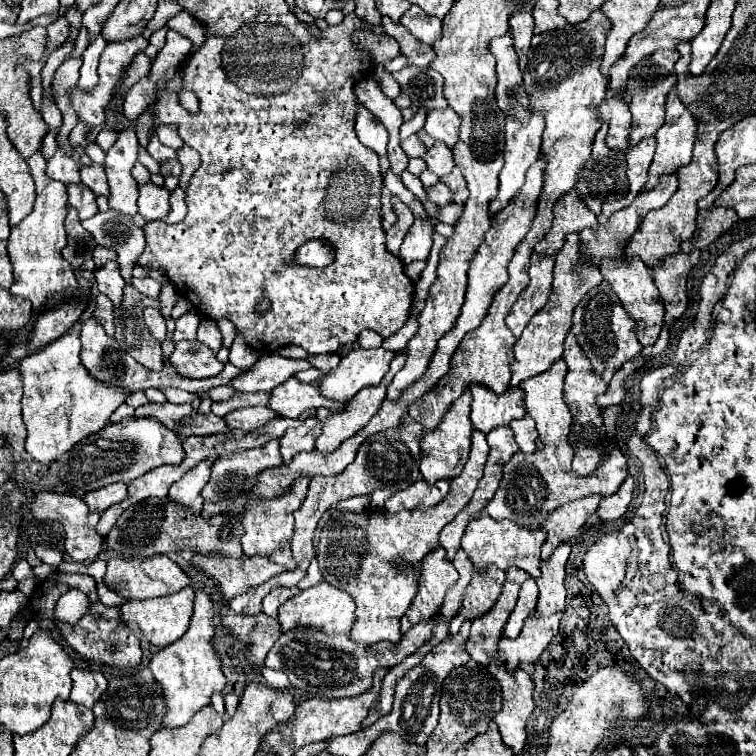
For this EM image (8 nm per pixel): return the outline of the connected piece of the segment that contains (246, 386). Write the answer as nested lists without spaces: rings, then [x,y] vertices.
[[[270,353],[270,355],[262,355],[254,365],[254,369],[240,373],[230,385],[234,389],[240,389],[242,393],[256,393],[256,391],[270,393],[276,385],[288,381],[298,371],[306,371],[310,367],[312,365],[308,361],[284,359],[278,353]]]

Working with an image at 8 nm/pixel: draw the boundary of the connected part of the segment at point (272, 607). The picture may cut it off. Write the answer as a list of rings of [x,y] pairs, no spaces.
[[[292,587],[292,589],[272,589],[272,593],[268,593],[268,597],[264,597],[264,601],[262,601],[264,613],[268,617],[278,617],[278,607],[284,605],[284,601],[288,601],[296,593],[300,593],[298,587]]]

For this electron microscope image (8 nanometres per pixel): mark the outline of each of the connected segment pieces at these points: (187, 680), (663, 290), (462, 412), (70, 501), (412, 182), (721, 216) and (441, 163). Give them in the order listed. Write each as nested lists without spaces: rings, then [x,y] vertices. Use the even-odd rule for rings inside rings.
[[[198,591],[194,599],[194,615],[190,619],[188,631],[174,641],[172,645],[160,649],[154,653],[150,661],[150,671],[154,675],[154,681],[162,687],[162,697],[166,703],[166,715],[162,717],[160,729],[178,729],[190,721],[190,717],[206,707],[210,703],[210,697],[224,689],[226,677],[220,669],[220,657],[212,649],[212,635],[214,635],[214,623],[212,623],[212,601],[206,593]]]
[[[690,251],[690,253],[676,253],[668,257],[660,269],[656,269],[654,283],[660,291],[660,297],[664,301],[666,311],[678,319],[686,307],[688,307],[688,297],[686,297],[686,279],[690,269],[700,261],[700,251]]]
[[[470,389],[462,393],[460,399],[456,399],[442,419],[442,423],[434,431],[426,431],[422,437],[422,455],[420,455],[420,473],[424,475],[428,485],[434,485],[440,479],[454,479],[462,467],[468,461],[470,445],[472,445],[472,423],[470,423],[470,403],[472,395]]]
[[[36,493],[36,501],[30,503],[30,511],[40,521],[56,521],[64,531],[64,549],[74,561],[94,561],[102,547],[102,535],[96,531],[100,513],[92,513],[88,505],[74,495],[58,495],[58,493]]]
[[[404,171],[404,173],[400,175],[400,179],[402,179],[402,183],[416,195],[416,199],[420,199],[420,201],[426,201],[426,199],[428,199],[428,197],[426,197],[426,189],[424,189],[424,185],[418,181],[418,177],[414,177],[412,173]]]
[[[710,207],[710,209],[698,211],[696,231],[690,239],[690,247],[692,249],[706,249],[724,231],[728,231],[736,221],[738,221],[738,215],[726,207]]]
[[[438,141],[428,149],[428,153],[424,155],[424,161],[428,165],[428,171],[432,171],[438,177],[448,175],[456,165],[454,157],[452,157],[452,149],[446,147],[444,143],[438,143]]]

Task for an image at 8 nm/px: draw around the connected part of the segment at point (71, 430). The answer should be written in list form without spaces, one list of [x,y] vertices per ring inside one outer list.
[[[77,323],[66,335],[20,361],[24,383],[22,417],[28,429],[26,451],[40,463],[52,463],[84,437],[104,429],[110,415],[130,395],[124,393],[120,385],[104,385],[102,381],[96,381],[88,369],[84,369],[80,353],[80,323]]]

